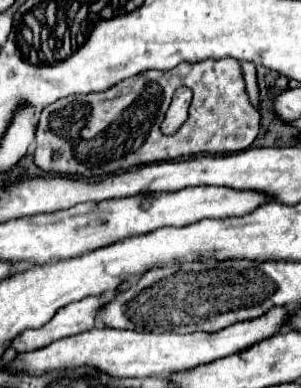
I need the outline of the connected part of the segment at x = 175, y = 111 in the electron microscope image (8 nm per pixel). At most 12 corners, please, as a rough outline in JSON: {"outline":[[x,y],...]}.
{"outline":[[180,86],[174,92],[162,134],[176,134],[186,122],[190,88]]}

